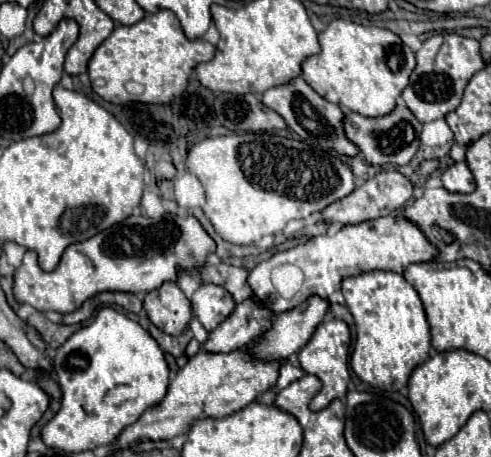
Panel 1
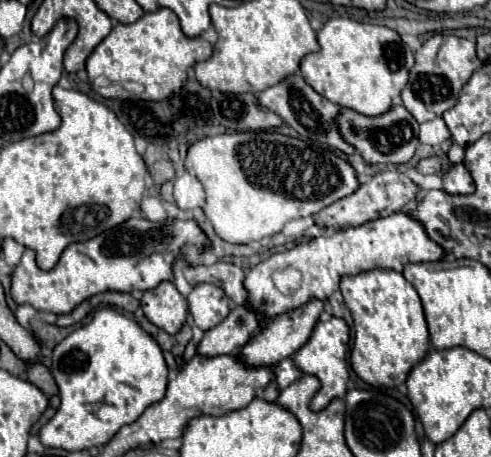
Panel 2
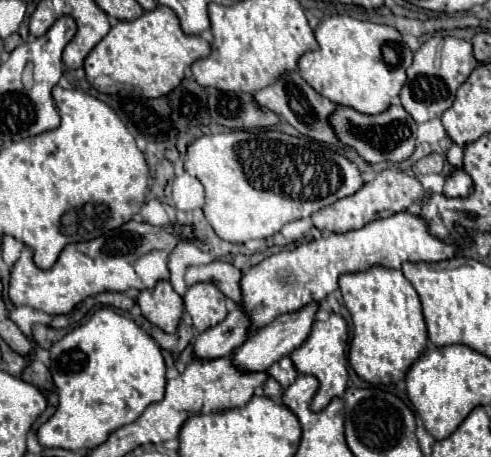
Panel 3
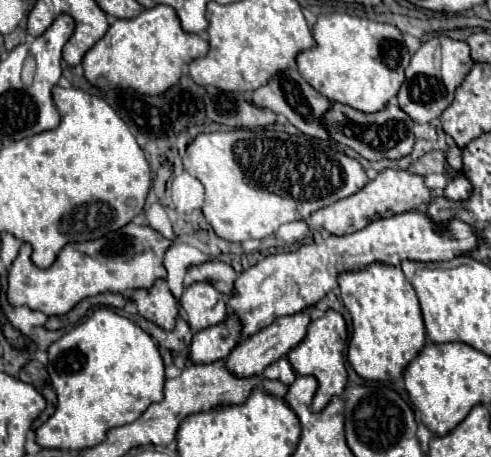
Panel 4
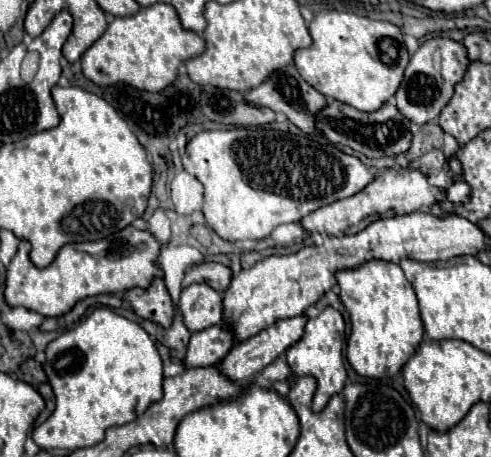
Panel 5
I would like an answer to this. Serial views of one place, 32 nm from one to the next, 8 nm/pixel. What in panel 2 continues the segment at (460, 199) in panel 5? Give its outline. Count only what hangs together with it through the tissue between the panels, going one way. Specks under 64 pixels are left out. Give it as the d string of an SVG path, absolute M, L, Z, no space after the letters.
M452 164L452 168L442 176L444 190L448 194L472 194L474 180L464 164Z

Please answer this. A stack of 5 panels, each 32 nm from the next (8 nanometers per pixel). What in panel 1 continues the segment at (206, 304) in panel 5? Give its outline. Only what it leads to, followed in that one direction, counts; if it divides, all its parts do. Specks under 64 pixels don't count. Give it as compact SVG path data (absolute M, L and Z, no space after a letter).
M204 284L190 298L194 316L202 322L206 330L218 328L236 308L236 302L228 290L216 284Z

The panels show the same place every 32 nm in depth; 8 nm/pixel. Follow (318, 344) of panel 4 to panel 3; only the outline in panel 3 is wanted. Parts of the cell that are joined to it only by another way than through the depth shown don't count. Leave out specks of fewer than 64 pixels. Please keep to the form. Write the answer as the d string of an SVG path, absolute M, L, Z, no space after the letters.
M330 314L330 318L326 322L316 320L312 326L312 332L308 336L308 340L290 354L294 366L298 372L302 374L312 374L320 380L320 388L316 392L316 396L312 398L310 408L314 412L320 412L322 408L328 406L328 402L332 398L342 398L346 392L346 382L348 382L348 370L346 370L346 346L348 346L348 326L344 322L342 316Z

